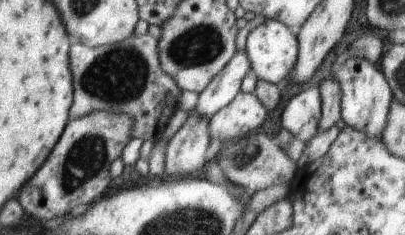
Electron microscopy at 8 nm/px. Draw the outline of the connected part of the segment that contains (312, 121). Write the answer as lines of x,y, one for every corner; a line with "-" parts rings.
317,87
305,89
285,105
281,115
282,127
293,137
302,142
308,142
318,133
319,120
323,111
320,89

